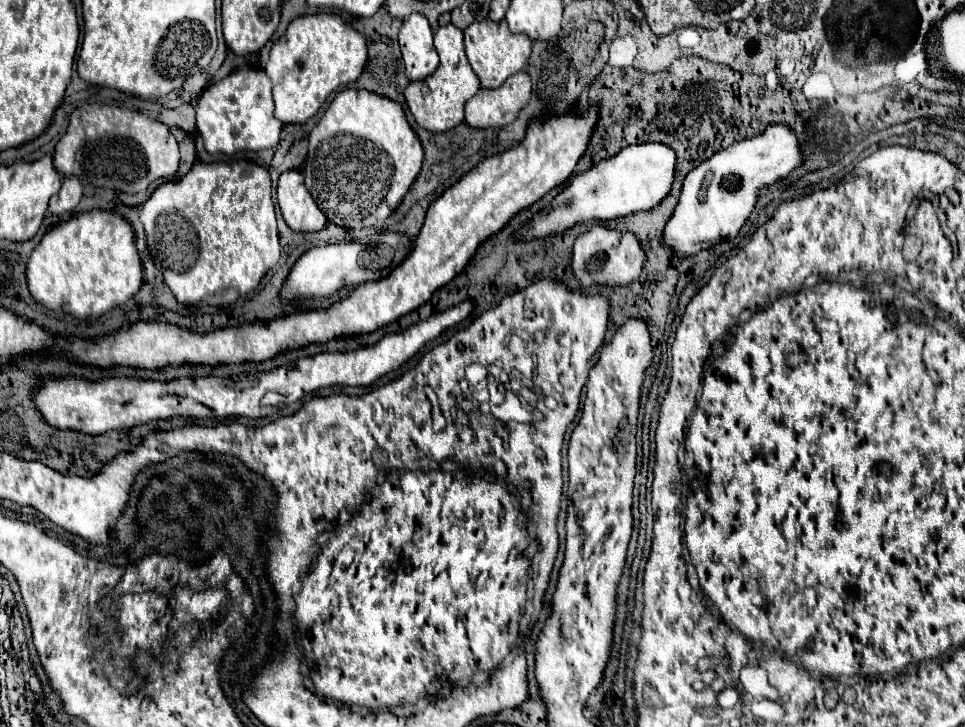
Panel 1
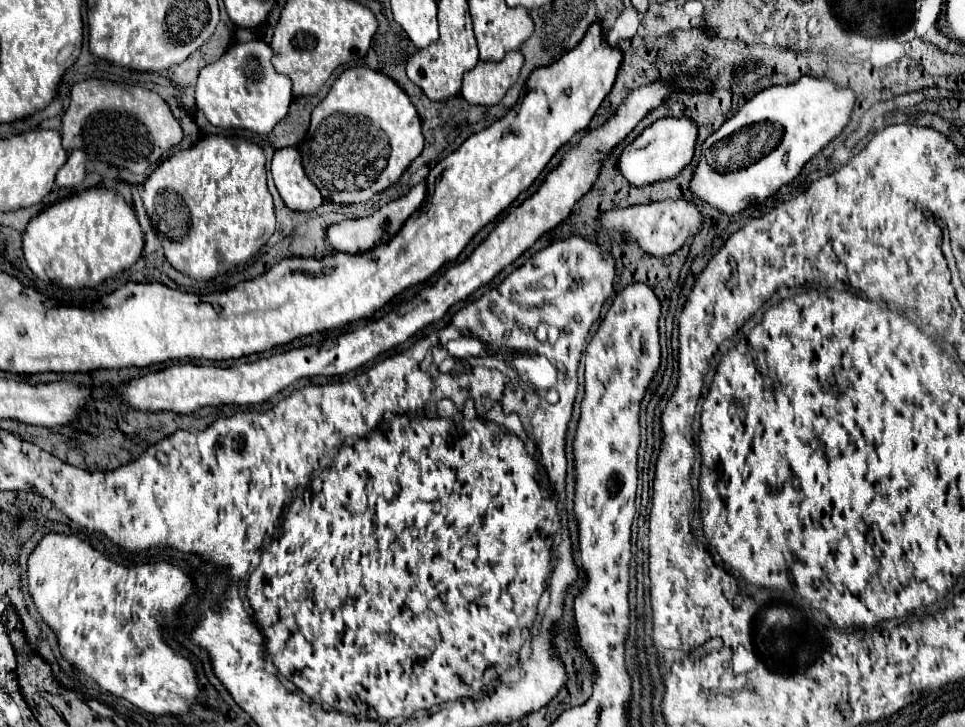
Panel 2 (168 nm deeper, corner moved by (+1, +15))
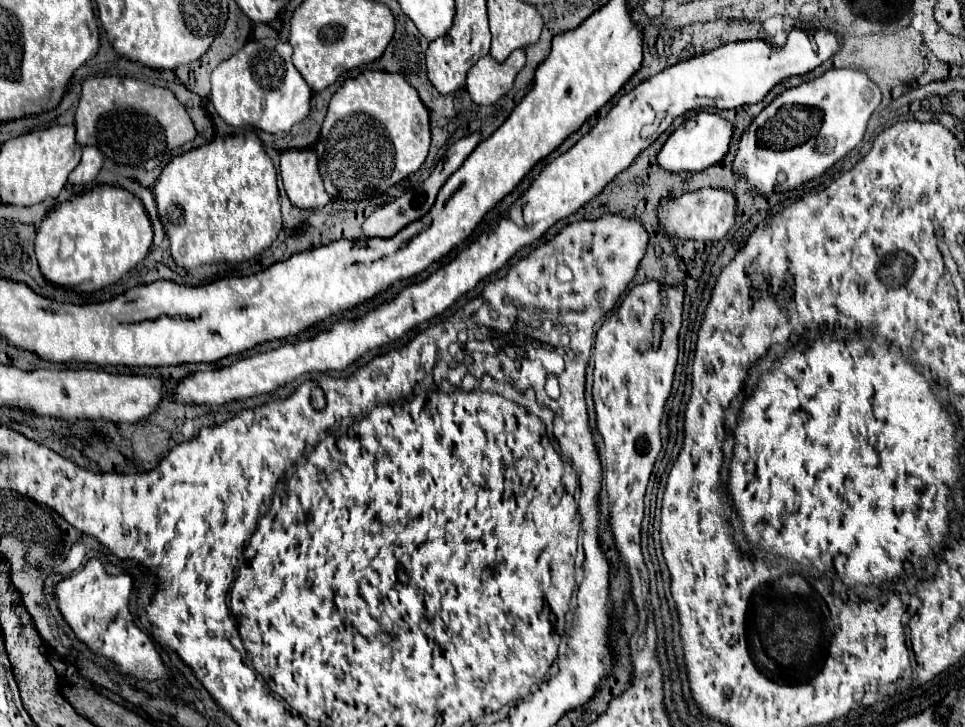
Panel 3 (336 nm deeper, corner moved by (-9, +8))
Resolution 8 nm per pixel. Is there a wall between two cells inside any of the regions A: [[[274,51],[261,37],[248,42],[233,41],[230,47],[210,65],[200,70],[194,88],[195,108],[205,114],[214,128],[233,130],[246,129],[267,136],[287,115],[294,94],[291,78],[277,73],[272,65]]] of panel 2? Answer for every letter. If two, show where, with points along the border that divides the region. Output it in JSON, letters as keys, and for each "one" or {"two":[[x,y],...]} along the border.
{"A":"one"}

